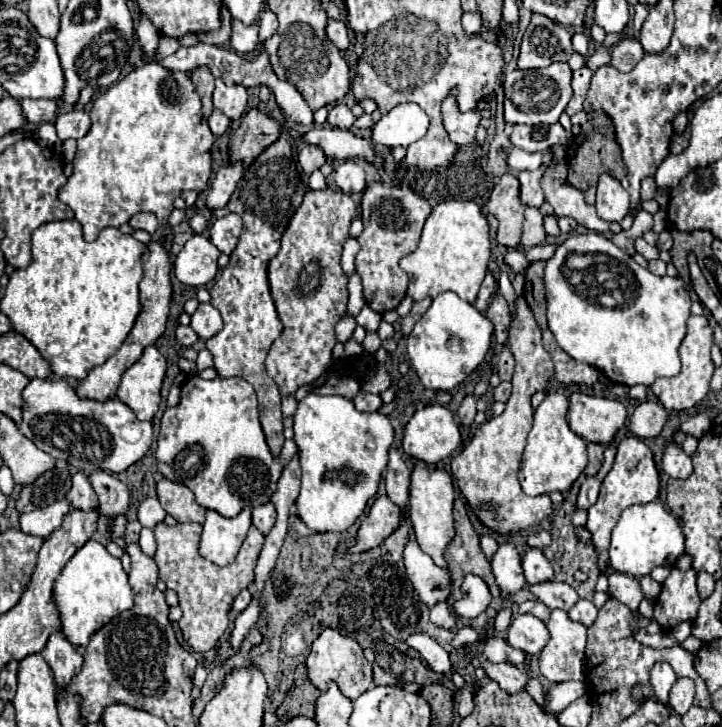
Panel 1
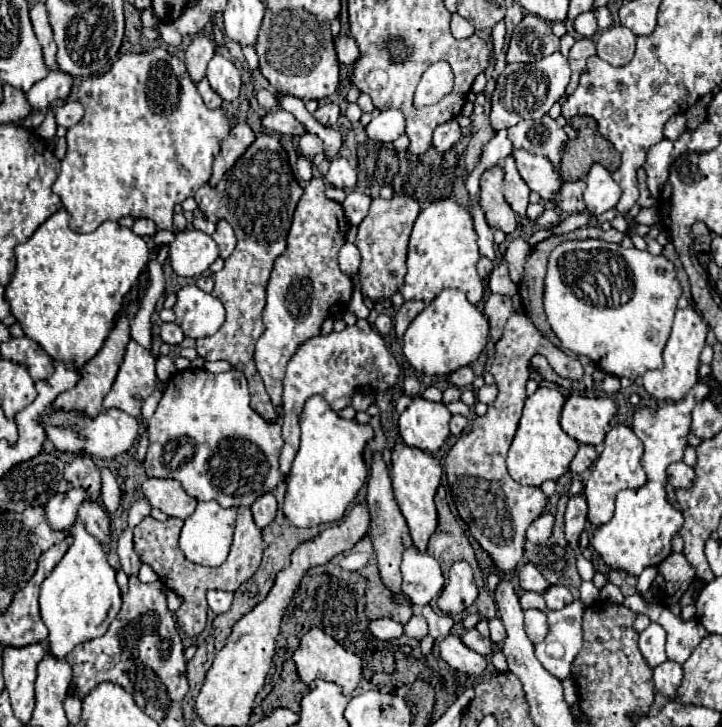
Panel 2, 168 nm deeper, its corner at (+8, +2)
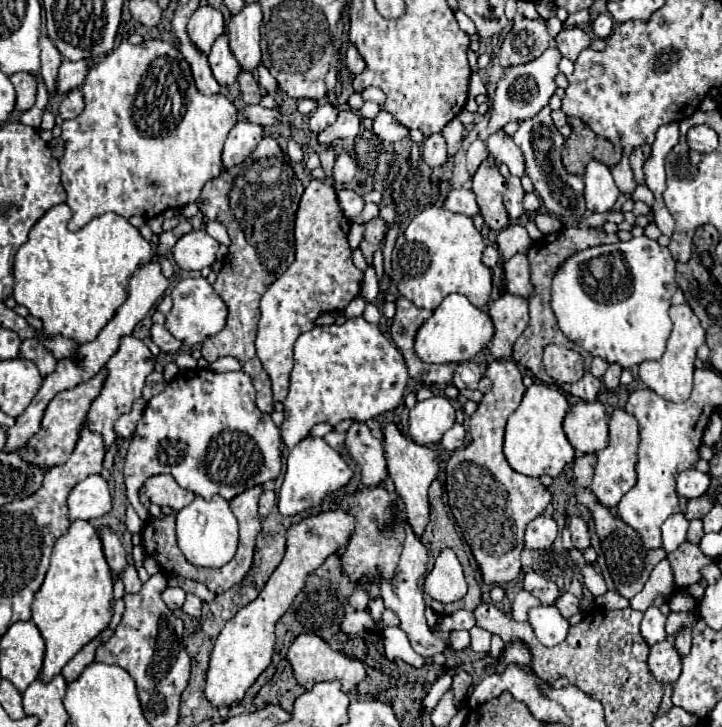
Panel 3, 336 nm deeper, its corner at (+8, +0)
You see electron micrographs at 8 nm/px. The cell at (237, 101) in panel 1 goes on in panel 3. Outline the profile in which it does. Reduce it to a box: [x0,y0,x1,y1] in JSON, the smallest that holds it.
[208,33,240,85]

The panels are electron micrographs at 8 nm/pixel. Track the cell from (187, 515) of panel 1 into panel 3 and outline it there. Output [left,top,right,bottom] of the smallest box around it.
[144,475,194,511]

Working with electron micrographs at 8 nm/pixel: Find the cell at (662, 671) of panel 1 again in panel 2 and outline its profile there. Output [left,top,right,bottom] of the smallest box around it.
[638,623,668,669]

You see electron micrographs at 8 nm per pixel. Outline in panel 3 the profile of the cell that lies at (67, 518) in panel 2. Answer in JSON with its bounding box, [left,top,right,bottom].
[68,475,110,521]

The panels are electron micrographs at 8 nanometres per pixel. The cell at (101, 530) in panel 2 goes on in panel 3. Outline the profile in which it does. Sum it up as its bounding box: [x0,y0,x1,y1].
[100,529,128,575]

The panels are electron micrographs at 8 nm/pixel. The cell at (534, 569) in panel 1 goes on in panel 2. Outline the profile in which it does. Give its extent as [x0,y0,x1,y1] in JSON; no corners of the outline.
[518,563,548,593]

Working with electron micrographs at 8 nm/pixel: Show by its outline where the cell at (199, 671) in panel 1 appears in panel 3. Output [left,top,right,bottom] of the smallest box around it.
[182,594,202,621]

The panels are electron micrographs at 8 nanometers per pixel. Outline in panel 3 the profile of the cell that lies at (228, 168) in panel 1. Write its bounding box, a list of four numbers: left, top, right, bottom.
[222,121,264,167]

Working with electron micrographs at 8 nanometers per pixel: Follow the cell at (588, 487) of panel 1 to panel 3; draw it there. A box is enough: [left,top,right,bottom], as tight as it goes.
[570,517,590,551]

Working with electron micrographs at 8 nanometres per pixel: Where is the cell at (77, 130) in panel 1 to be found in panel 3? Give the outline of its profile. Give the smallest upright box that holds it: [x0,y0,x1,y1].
[58,87,84,119]

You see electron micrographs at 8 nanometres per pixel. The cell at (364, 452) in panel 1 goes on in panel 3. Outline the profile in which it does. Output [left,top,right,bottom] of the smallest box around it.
[278,437,352,515]

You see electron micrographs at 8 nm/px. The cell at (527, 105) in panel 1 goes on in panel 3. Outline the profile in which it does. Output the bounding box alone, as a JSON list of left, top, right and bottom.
[479,47,562,140]

